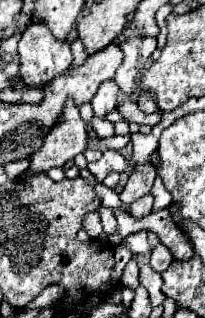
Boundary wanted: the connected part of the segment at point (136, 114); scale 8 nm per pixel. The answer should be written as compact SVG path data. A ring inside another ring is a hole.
M124 100L118 110L122 112L122 116L126 118L126 122L136 122L136 124L150 124L150 126L156 126L162 118L162 112L154 112L154 114L144 114L140 112L138 104L136 102L130 102L130 100Z

